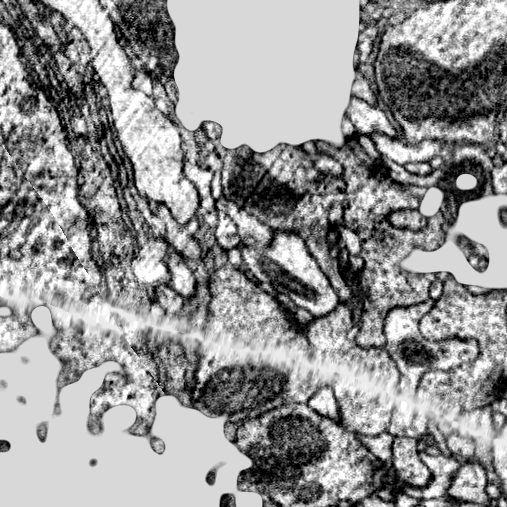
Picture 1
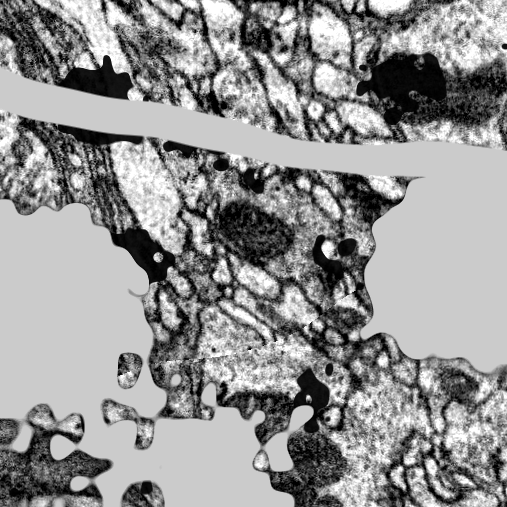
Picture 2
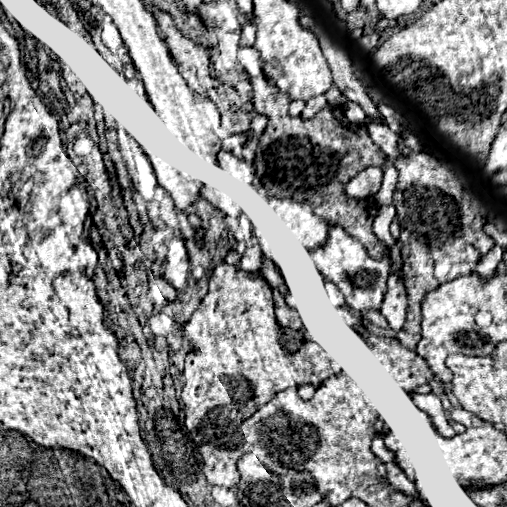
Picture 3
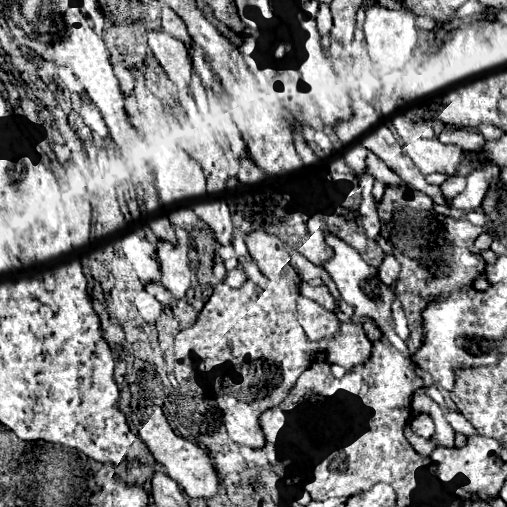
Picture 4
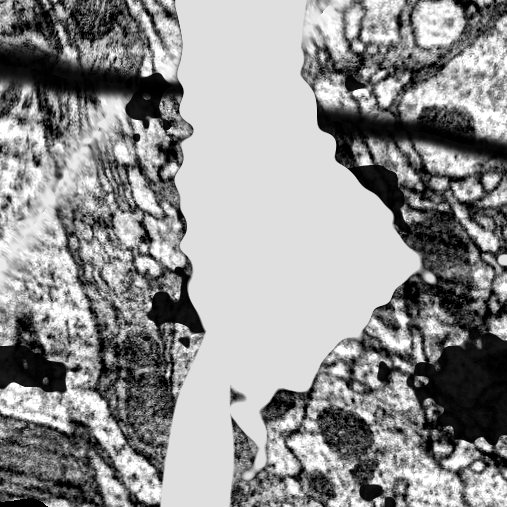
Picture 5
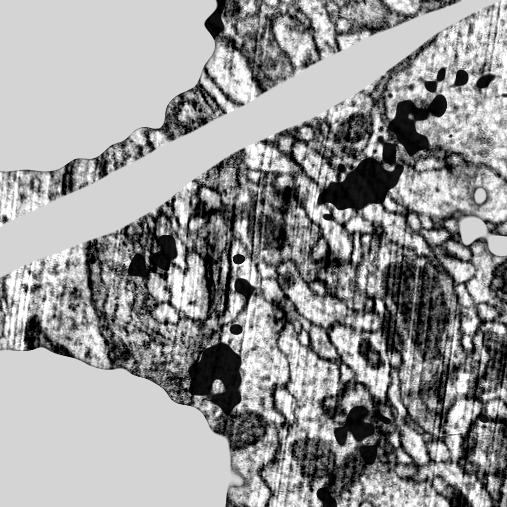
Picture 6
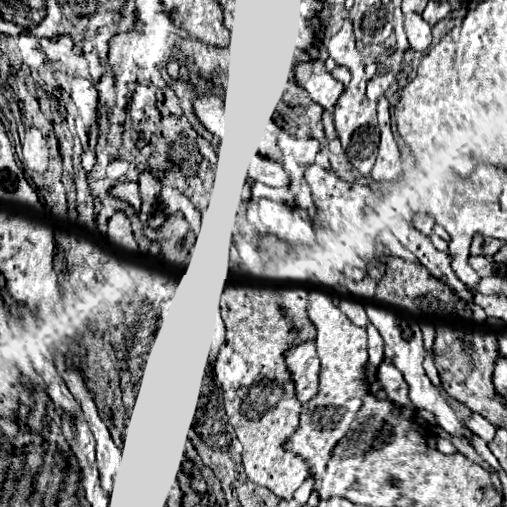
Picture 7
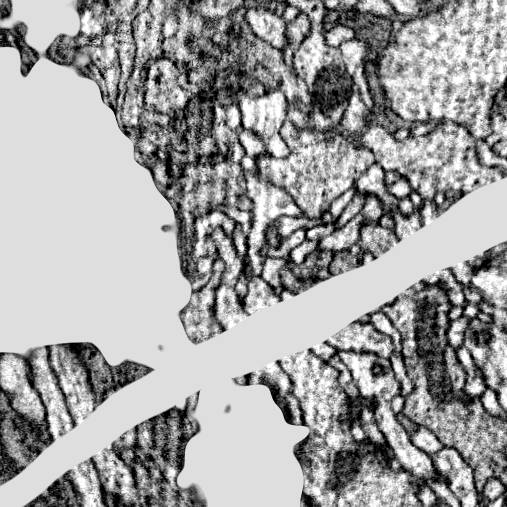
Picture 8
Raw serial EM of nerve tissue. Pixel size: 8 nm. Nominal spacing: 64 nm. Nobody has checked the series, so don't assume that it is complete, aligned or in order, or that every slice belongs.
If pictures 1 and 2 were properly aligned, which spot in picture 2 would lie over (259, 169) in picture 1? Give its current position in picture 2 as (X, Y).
(256, 209)

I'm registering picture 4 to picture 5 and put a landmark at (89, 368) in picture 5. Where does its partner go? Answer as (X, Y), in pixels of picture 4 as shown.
(97, 386)

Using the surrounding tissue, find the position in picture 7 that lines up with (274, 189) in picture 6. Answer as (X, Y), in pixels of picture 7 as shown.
(277, 202)

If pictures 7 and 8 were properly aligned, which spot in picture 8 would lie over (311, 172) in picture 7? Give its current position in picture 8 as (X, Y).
(287, 128)

